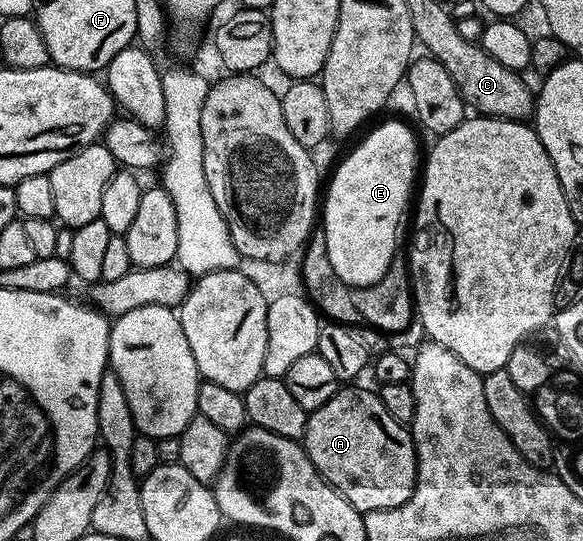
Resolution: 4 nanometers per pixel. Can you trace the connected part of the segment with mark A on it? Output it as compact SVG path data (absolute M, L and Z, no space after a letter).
M355 387L340 388L329 403L308 416L307 432L301 438L307 457L324 481L332 485L357 512L364 514L401 507L415 489L415 444L411 442L408 426L397 423L397 419L385 411L385 403L381 403L378 392L351 388Z

